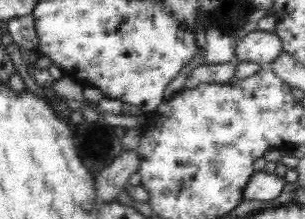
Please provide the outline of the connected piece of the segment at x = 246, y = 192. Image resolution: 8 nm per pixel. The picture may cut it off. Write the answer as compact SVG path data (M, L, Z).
M253 172L243 188L241 201L273 201L281 195L281 190L285 184L284 178L277 176L275 173Z

